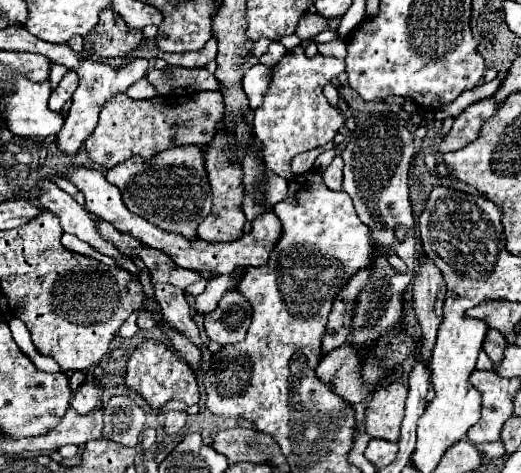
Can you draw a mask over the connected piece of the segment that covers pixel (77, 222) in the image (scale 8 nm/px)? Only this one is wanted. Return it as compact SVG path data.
M43 181L39 203L41 203L43 209L49 209L51 213L55 213L61 219L63 231L77 235L81 241L89 243L95 251L113 257L117 267L129 271L133 277L139 277L139 269L133 263L133 259L125 259L125 255L121 255L121 251L117 251L113 243L105 241L101 237L93 217L89 215L89 211L85 207L81 207L71 195L61 191L57 185Z

